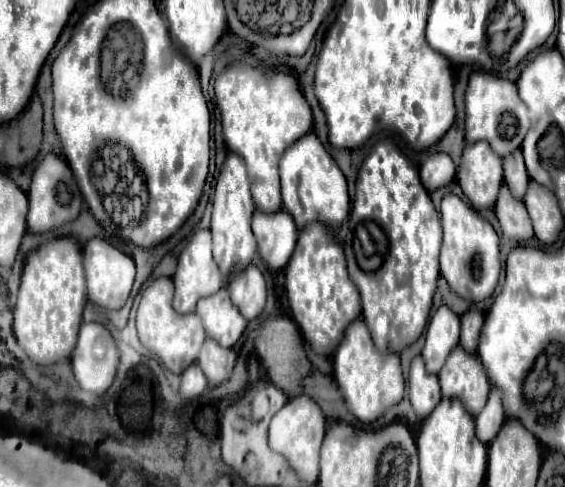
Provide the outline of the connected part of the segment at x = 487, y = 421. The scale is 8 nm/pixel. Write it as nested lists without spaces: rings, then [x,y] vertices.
[[[491,386],[489,400],[487,400],[485,408],[475,418],[475,428],[477,428],[479,440],[483,440],[483,442],[489,444],[491,438],[495,438],[495,434],[499,432],[499,426],[503,426],[503,422],[505,422],[503,392],[499,388]]]

